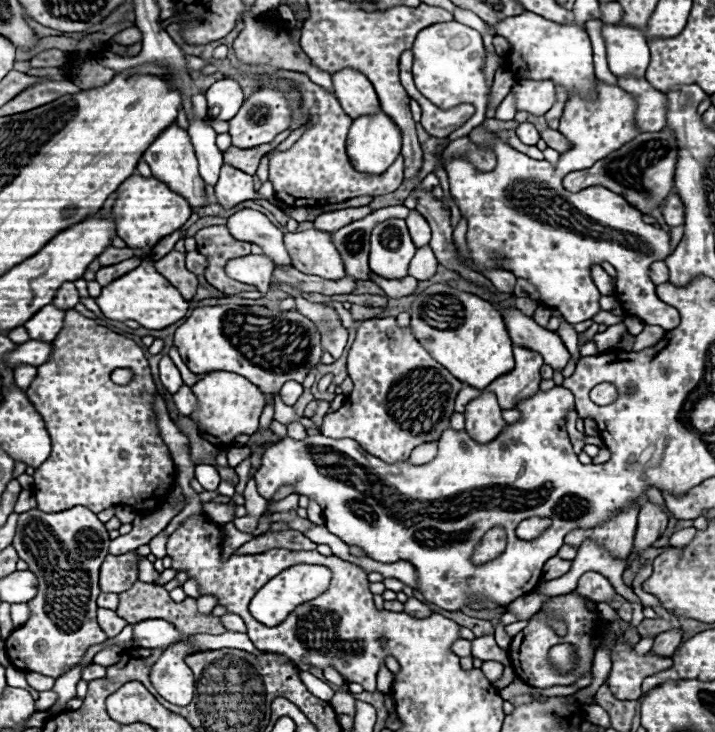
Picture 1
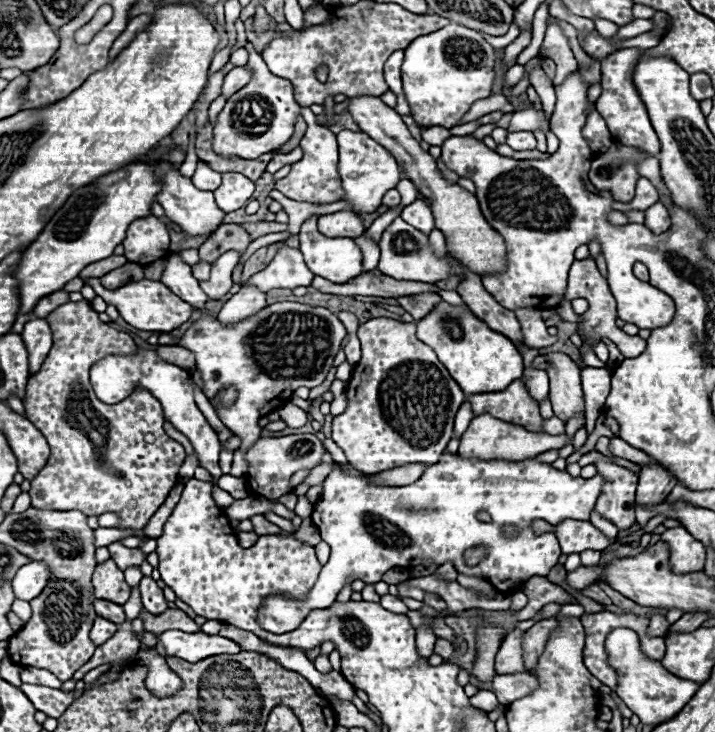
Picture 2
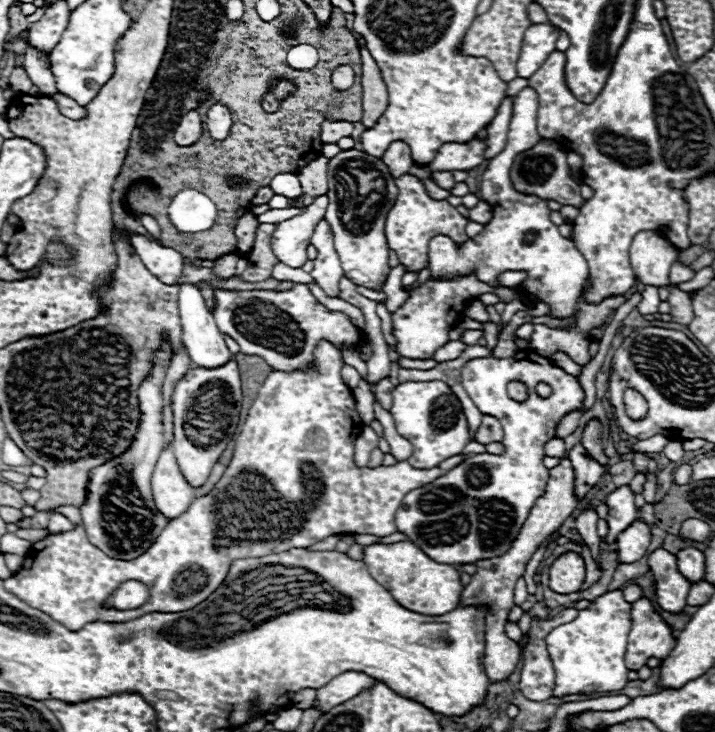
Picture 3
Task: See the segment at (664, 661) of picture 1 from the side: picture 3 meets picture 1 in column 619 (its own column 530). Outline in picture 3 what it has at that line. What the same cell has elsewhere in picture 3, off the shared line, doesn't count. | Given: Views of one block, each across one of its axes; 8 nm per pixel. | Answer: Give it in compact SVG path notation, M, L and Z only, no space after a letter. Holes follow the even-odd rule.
M566 608L558 612L550 620L538 620L532 618L532 626L528 630L530 642L524 650L524 662L522 662L522 678L520 688L526 698L530 700L546 700L552 696L552 690L556 686L556 674L550 660L550 654L546 650L544 638L560 624L572 622L578 616L576 608Z

